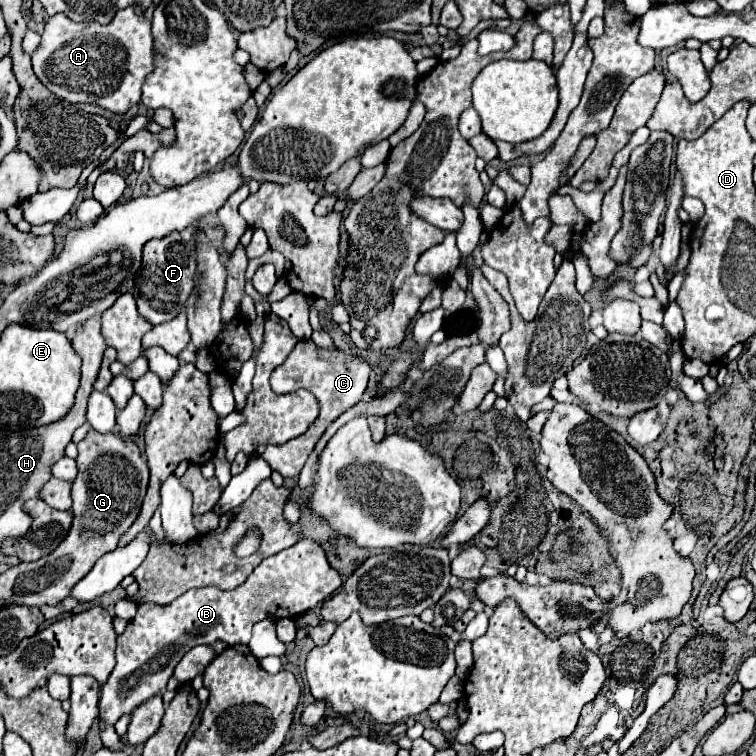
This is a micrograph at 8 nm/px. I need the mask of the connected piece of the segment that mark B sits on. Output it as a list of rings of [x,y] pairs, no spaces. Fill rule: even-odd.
[[[300,539],[296,545],[264,559],[250,577],[234,591],[212,587],[192,589],[168,605],[142,603],[136,617],[118,637],[116,667],[100,691],[100,721],[116,725],[122,715],[130,715],[144,701],[160,695],[186,651],[216,639],[228,645],[246,645],[254,623],[264,617],[298,617],[324,603],[342,585],[340,575],[328,565],[324,549],[312,539]]]

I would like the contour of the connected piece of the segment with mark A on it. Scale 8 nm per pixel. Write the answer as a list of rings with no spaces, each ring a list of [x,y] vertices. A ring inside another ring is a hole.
[[[130,5],[120,9],[108,25],[100,25],[98,21],[76,23],[64,13],[56,13],[46,21],[42,43],[32,55],[32,67],[38,79],[50,89],[58,99],[68,103],[94,103],[112,113],[126,113],[130,107],[140,105],[142,101],[142,85],[146,77],[156,69],[156,51],[152,37],[152,21],[146,17],[146,11],[136,13],[138,5]]]

